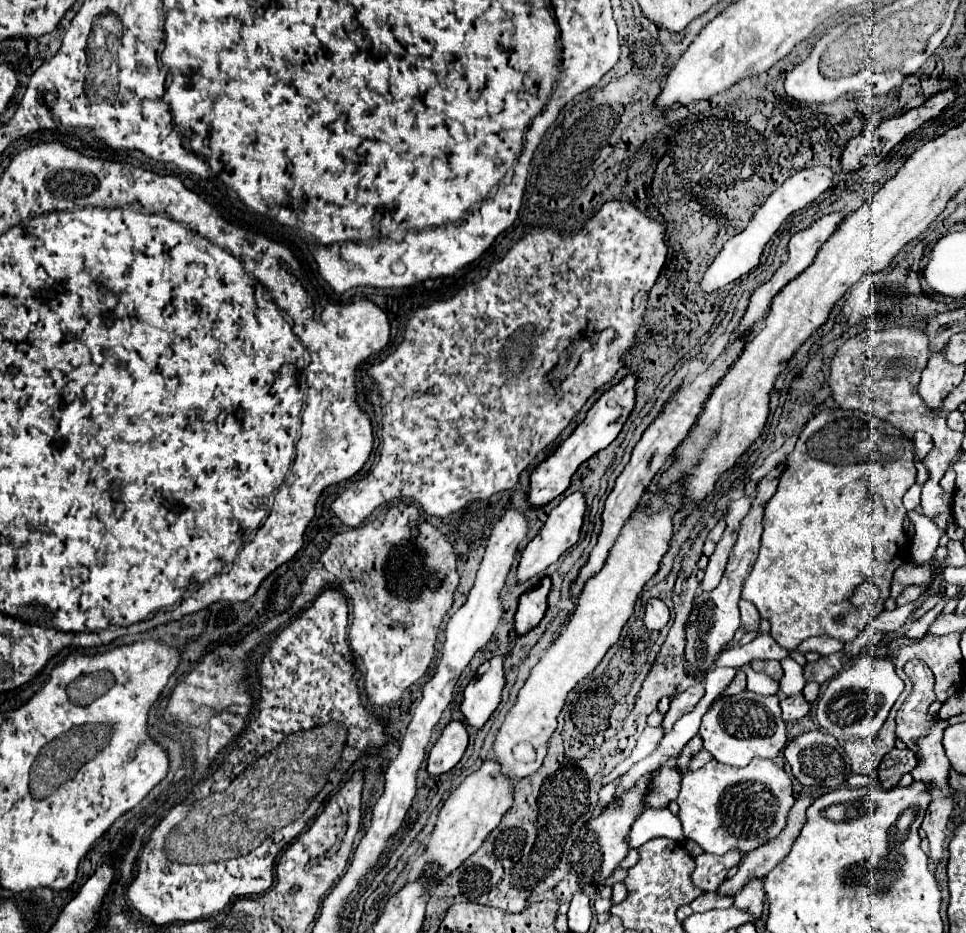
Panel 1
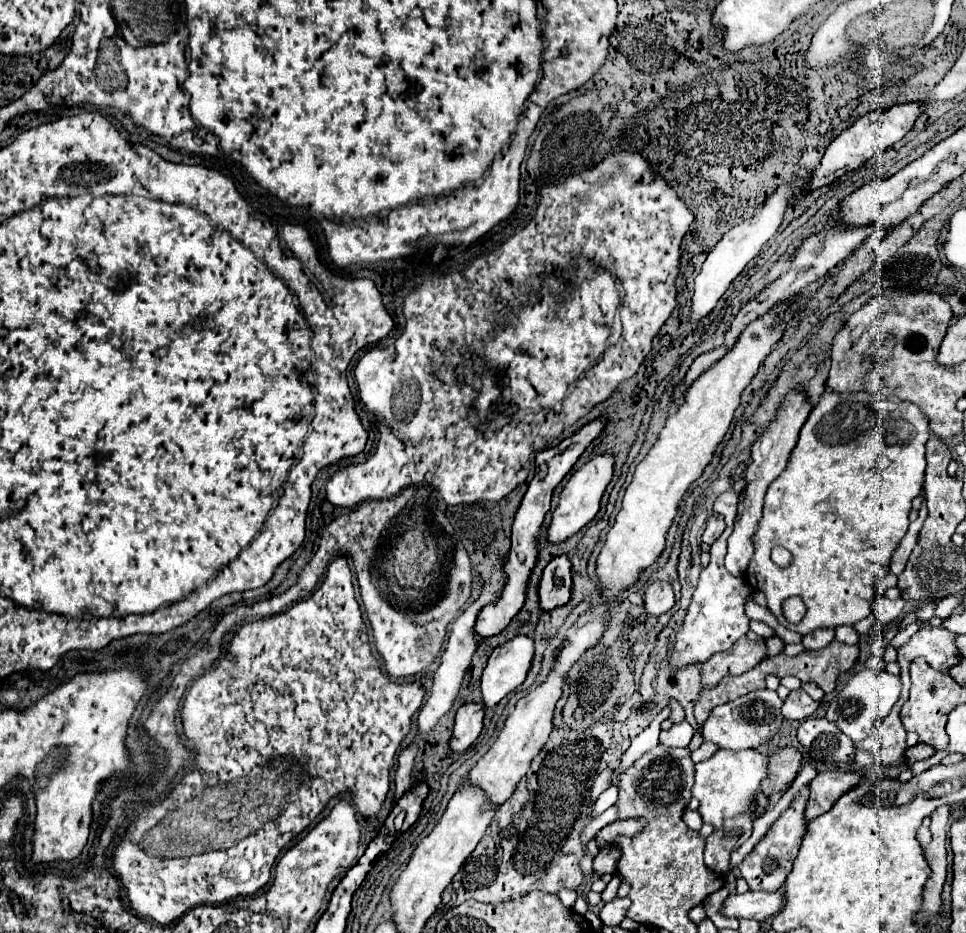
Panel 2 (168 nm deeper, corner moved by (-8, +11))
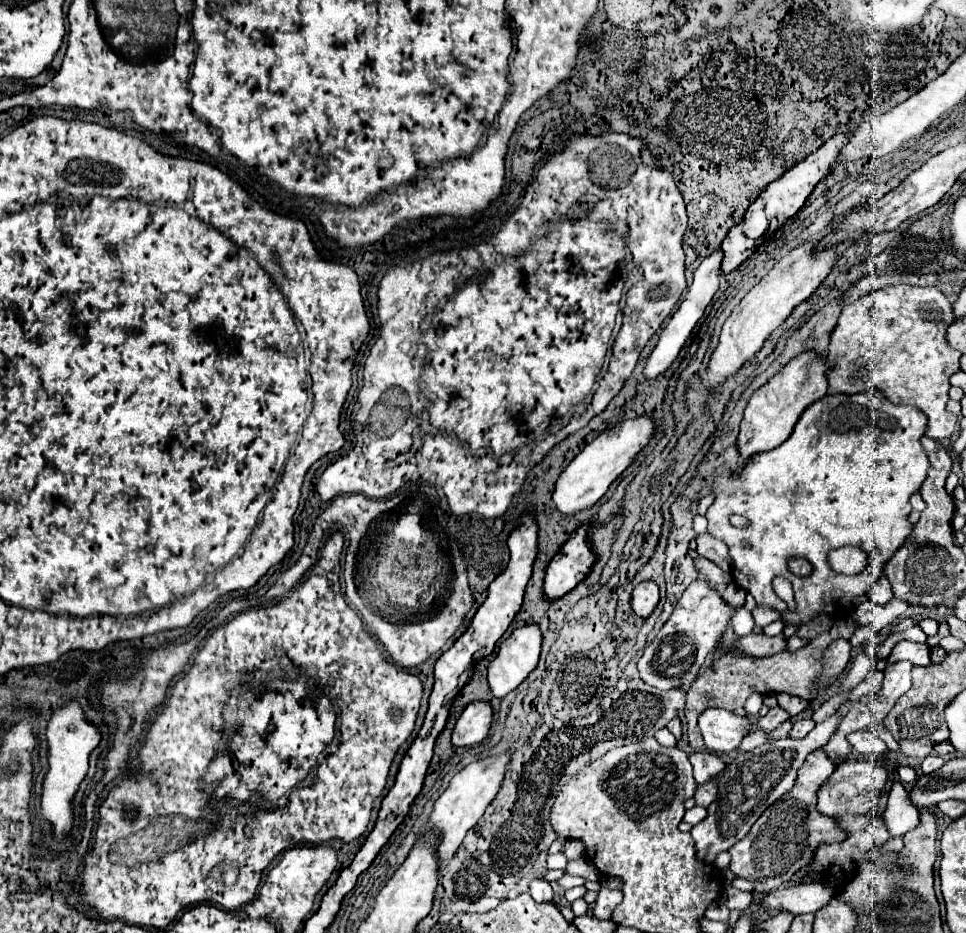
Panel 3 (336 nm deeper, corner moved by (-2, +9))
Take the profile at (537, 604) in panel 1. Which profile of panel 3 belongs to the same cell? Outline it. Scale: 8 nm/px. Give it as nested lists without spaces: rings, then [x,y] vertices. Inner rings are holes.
[[[591,524],[579,526],[547,566],[545,596],[555,600],[573,590],[591,572],[597,554],[589,544]]]

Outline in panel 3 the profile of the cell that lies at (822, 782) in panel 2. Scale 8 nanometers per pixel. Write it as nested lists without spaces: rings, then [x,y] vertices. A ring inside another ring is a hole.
[[[865,758],[865,760],[851,760],[851,762],[841,762],[829,782],[825,782],[819,790],[819,802],[817,806],[823,810],[821,814],[839,818],[845,812],[853,816],[871,816],[879,810],[879,794],[883,786],[887,784],[887,768],[881,758]]]

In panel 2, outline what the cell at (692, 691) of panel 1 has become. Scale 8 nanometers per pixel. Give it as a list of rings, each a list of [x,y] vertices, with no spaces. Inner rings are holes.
[[[745,636],[735,642],[725,652],[711,656],[701,664],[701,688],[715,688],[715,684],[725,676],[741,676],[743,672],[755,668],[765,658],[765,642],[749,642]]]

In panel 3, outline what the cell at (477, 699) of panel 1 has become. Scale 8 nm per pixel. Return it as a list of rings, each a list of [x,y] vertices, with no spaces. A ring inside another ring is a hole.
[[[529,624],[513,630],[513,634],[501,642],[487,674],[493,696],[507,696],[535,670],[541,654],[541,640],[539,624]]]

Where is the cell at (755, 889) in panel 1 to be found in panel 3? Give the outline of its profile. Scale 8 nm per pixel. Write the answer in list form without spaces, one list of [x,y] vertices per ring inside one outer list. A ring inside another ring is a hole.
[[[821,748],[809,752],[803,766],[797,772],[795,786],[787,794],[783,794],[777,802],[773,802],[759,816],[749,834],[729,850],[731,854],[729,868],[735,872],[735,876],[755,882],[757,894],[773,892],[783,882],[789,882],[799,870],[809,866],[819,846],[843,842],[847,838],[845,830],[839,828],[835,818],[829,818],[817,810],[817,790],[833,772],[835,764]]]

